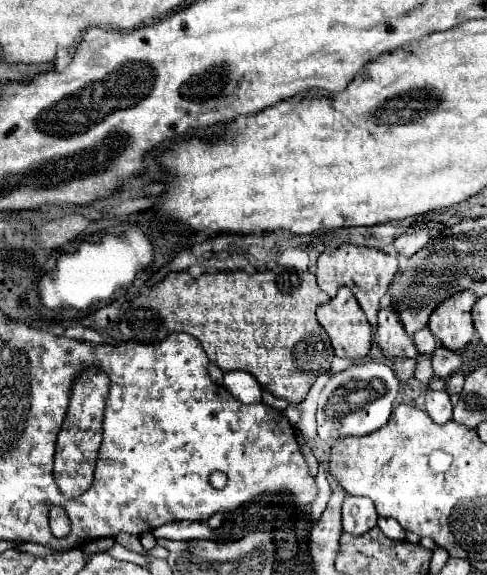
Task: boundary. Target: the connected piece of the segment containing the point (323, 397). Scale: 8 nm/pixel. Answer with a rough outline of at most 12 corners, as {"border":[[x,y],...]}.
{"border":[[357,363],[319,395],[321,439],[383,427],[399,381],[389,365]]}

